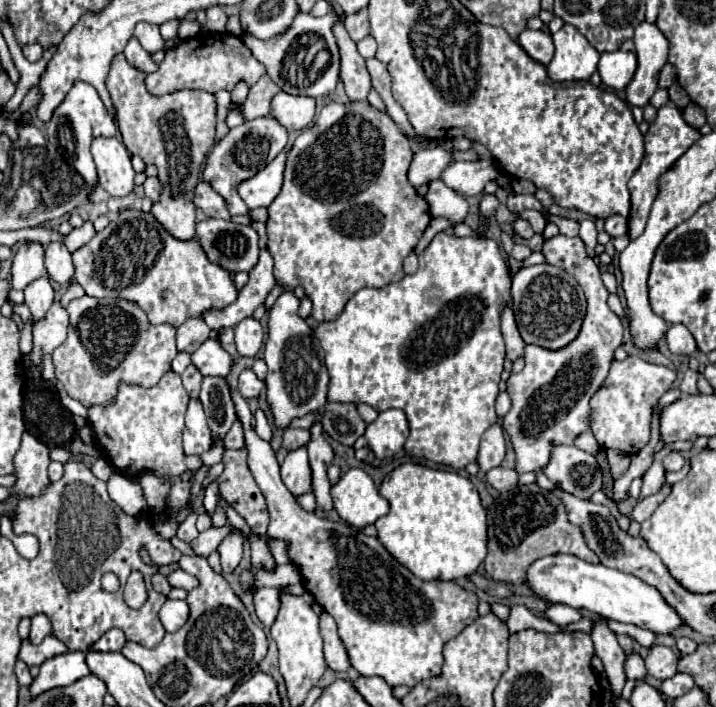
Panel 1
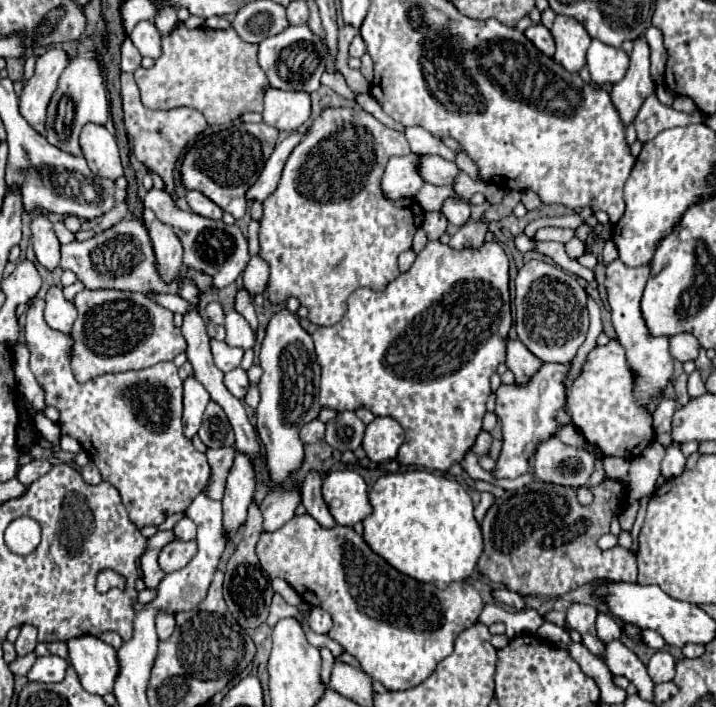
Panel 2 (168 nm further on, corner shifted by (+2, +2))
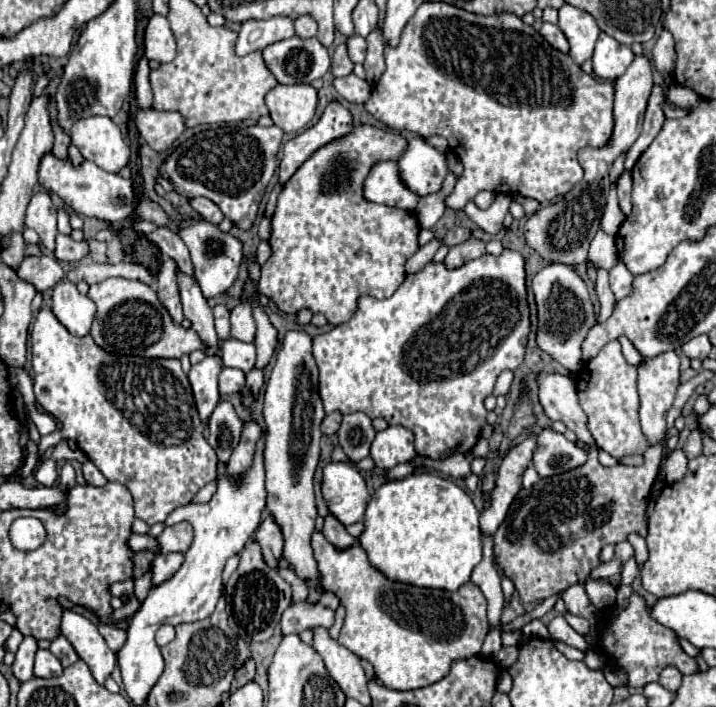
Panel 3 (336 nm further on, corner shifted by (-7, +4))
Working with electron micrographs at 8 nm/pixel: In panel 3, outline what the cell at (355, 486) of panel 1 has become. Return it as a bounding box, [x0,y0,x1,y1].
[321,463,367,527]

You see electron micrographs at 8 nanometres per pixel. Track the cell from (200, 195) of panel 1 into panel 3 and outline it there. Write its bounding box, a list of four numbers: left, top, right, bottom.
[191,197,223,223]

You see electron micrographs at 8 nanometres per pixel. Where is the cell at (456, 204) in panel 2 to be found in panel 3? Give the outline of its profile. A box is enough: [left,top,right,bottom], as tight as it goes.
[465,193,511,235]

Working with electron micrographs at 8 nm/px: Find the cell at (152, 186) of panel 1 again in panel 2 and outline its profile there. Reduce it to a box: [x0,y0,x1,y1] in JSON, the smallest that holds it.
[144,187,252,289]

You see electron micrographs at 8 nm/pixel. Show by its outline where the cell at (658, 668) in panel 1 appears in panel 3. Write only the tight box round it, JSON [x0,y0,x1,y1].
[659,667,681,691]

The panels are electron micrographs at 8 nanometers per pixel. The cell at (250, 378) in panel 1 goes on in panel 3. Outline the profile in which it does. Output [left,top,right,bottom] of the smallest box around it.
[219,367,245,395]

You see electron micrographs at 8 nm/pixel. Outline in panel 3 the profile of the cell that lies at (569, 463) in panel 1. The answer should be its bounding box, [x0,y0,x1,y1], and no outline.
[533,427,587,477]

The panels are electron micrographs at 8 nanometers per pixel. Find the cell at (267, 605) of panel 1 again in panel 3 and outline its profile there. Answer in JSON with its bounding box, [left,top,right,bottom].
[281,601,335,635]

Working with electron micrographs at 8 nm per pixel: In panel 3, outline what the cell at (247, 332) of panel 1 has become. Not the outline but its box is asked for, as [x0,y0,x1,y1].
[231,303,255,341]

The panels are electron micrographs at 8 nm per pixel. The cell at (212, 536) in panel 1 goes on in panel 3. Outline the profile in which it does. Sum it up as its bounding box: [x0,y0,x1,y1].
[151,553,183,587]

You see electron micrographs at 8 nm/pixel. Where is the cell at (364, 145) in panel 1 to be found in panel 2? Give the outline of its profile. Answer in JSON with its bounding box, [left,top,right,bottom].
[260,107,424,325]

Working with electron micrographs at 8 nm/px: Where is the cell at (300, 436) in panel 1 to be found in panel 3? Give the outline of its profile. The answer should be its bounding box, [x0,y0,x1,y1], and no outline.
[321,413,343,435]

